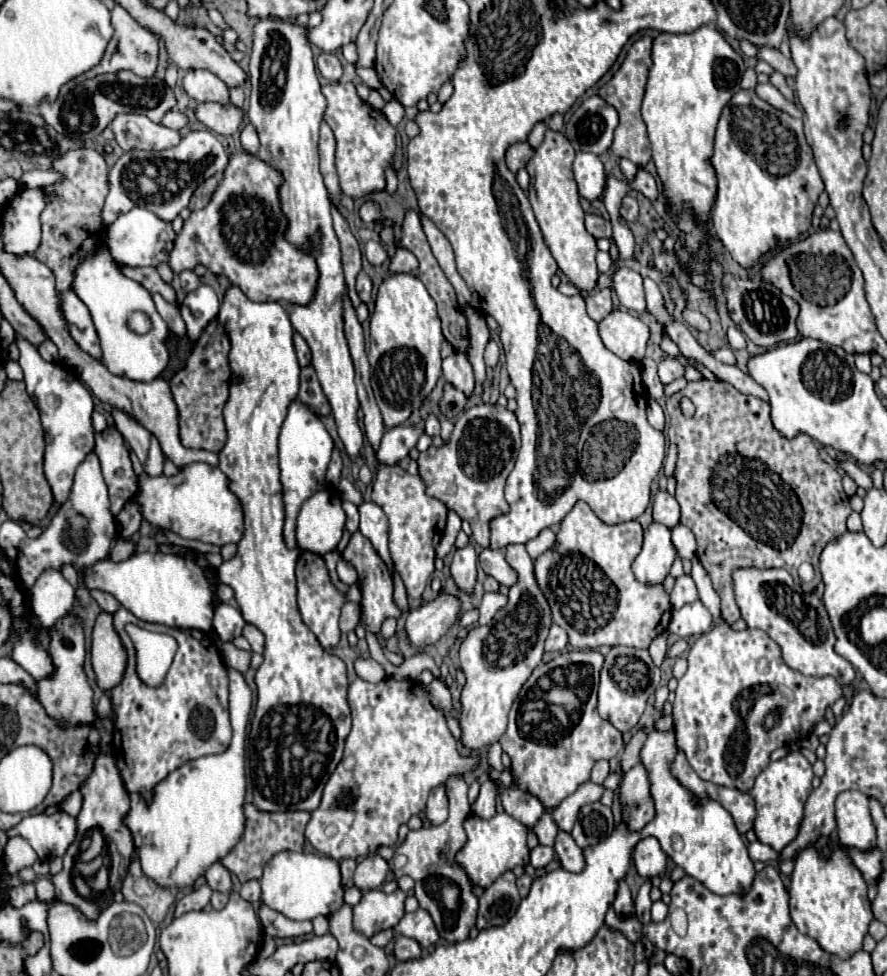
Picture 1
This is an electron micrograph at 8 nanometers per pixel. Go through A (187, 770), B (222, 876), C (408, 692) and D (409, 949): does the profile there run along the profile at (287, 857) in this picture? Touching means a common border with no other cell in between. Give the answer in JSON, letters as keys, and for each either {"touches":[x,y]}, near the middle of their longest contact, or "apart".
{"A":"apart","B":"apart","C":{"touches":[327,856]},"D":"apart"}

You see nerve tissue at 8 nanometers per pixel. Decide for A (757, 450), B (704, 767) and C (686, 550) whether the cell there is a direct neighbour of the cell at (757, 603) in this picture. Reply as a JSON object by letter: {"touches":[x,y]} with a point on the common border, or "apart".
{"A":{"touches":[763,568]},"B":{"touches":[788,664]},"C":"apart"}

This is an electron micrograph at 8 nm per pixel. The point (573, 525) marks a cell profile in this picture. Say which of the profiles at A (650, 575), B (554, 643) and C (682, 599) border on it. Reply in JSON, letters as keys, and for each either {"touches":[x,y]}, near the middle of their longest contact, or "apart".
{"A":{"touches":[632,569]},"B":{"touches":[560,626]},"C":{"touches":[670,602]}}

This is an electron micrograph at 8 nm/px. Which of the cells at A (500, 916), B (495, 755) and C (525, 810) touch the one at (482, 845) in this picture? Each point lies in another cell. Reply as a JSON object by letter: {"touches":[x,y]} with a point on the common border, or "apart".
{"A":{"touches":[499,876]},"B":"apart","C":{"touches":[515,818]}}

